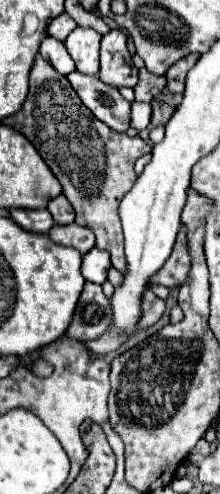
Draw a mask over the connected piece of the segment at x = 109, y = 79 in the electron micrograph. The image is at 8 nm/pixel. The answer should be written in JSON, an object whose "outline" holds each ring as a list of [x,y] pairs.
{"outline":[[[110,31],[102,37],[98,77],[116,89],[136,85],[138,69],[126,49],[126,35],[122,31]]]}

